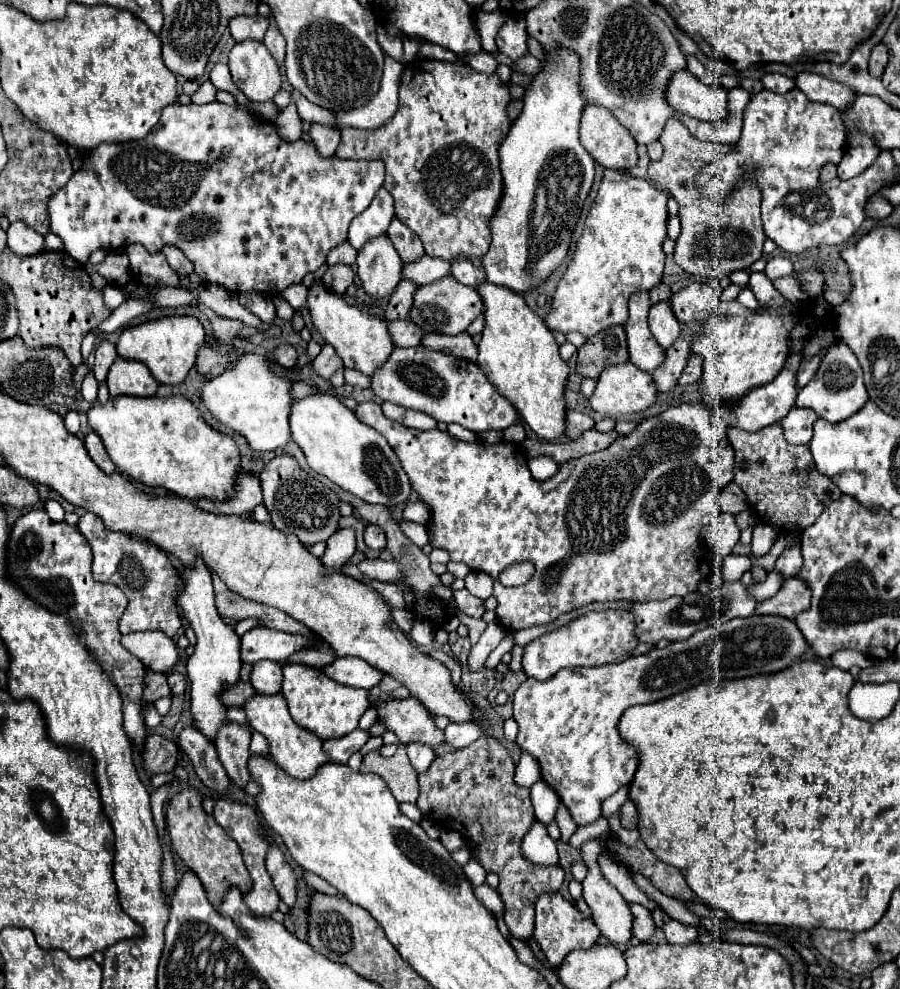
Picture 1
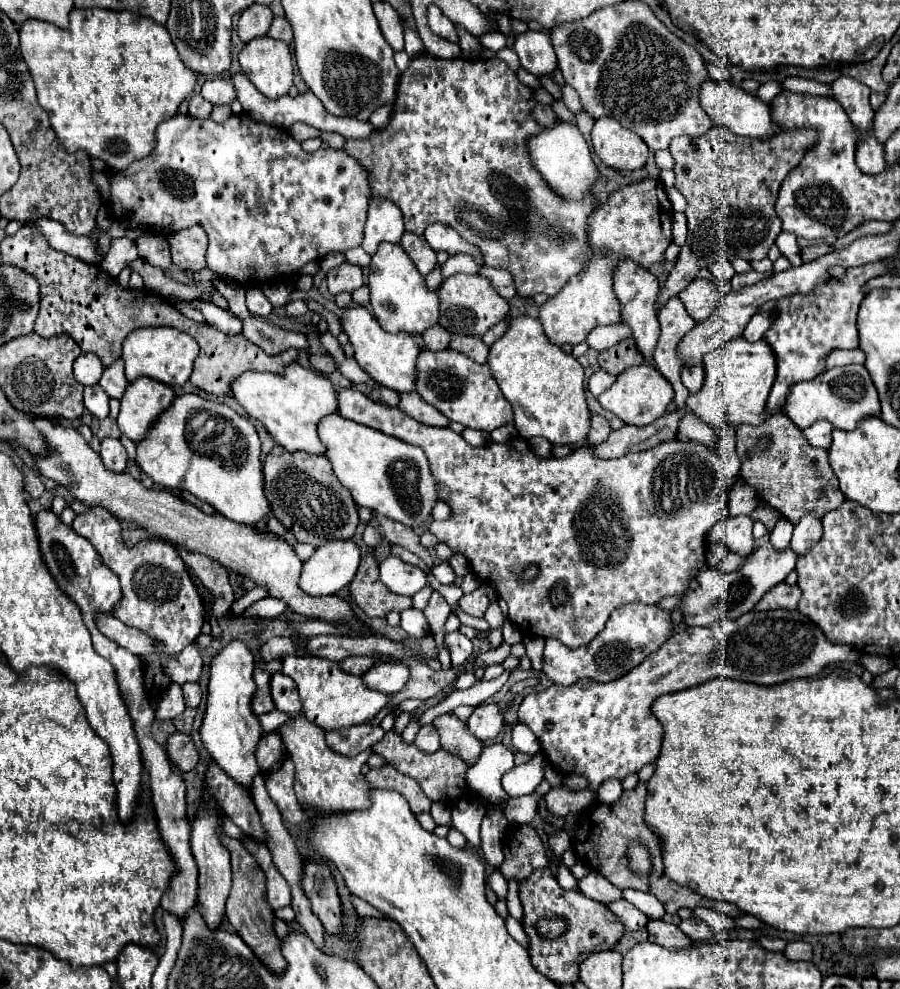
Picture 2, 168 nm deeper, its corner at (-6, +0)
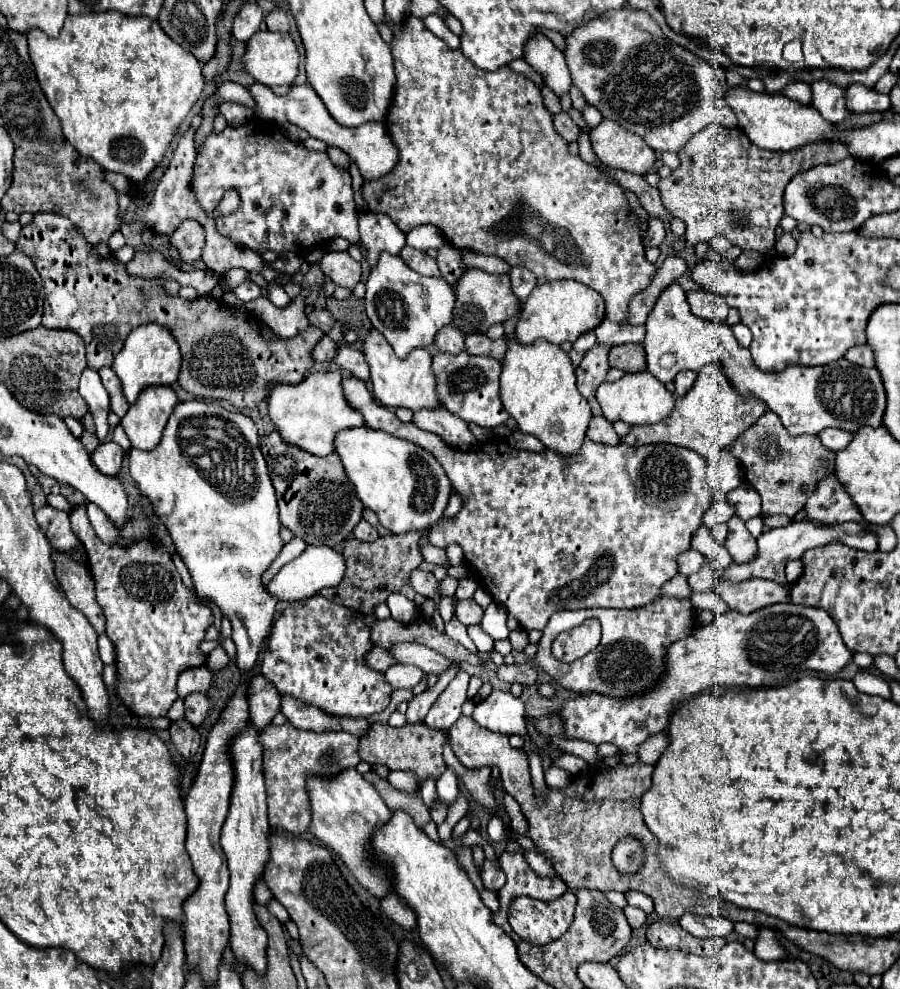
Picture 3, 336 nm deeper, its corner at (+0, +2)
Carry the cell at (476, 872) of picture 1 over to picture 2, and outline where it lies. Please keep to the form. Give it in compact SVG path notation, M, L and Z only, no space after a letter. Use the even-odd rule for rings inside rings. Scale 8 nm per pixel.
M462 799L451 809L452 827L458 829L474 849L480 849L480 826L484 817L484 805L474 799Z

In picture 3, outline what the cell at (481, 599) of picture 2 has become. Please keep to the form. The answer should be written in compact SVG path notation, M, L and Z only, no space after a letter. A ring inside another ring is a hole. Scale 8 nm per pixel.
M464 599L458 603L456 607L456 617L460 619L462 625L474 625L474 623L480 623L484 615L484 609L474 601L474 599Z

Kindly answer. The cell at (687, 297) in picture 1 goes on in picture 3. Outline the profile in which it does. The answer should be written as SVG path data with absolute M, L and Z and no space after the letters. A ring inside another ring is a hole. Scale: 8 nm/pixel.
M698 289L698 291L688 291L686 293L690 309L696 317L700 319L710 319L710 321L720 321L724 323L728 317L728 305L724 301L724 297L706 291L706 289Z

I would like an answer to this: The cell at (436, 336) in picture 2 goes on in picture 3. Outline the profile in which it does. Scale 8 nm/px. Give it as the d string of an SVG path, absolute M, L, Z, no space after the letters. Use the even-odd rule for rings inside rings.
M448 325L436 333L434 345L446 353L460 353L460 351L464 351L464 335L456 327Z

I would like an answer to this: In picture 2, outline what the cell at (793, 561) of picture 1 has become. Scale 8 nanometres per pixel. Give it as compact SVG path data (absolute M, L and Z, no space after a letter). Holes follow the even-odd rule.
M806 513L794 527L792 545L798 551L798 555L802 555L806 553L806 549L810 549L810 545L814 545L820 539L820 535L822 535L822 517L814 513Z

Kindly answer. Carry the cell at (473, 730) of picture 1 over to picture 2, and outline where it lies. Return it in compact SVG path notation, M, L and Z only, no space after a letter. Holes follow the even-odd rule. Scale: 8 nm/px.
M498 703L478 705L468 719L468 729L478 739L494 739L504 725L506 725L504 709Z

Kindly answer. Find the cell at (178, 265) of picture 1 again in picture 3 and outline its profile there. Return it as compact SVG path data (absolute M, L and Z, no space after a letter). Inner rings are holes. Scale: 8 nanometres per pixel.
M188 219L182 221L180 227L170 235L170 247L178 249L180 259L184 263L196 263L202 257L204 237L206 237L204 227L194 219Z

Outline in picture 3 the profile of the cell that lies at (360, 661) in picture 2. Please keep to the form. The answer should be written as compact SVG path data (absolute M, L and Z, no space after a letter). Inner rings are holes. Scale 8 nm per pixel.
M372 647L372 651L368 651L366 659L368 667L372 667L374 671L386 671L390 665L394 665L396 661L392 659L392 655L388 655L388 651L384 651L382 647Z

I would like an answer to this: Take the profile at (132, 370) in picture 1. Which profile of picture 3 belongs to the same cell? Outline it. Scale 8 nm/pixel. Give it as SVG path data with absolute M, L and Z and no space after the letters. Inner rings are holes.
M154 385L140 391L140 399L126 411L120 425L124 427L132 447L136 449L152 449L162 437L162 429L178 403L172 387Z

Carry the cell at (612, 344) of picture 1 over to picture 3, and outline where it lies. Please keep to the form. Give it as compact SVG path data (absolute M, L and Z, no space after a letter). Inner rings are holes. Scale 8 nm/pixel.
M618 345L618 347L612 347L608 351L608 361L610 361L610 367L616 367L616 369L622 369L622 371L628 371L628 373L638 373L638 371L644 371L646 369L646 357L644 357L644 347L640 345Z

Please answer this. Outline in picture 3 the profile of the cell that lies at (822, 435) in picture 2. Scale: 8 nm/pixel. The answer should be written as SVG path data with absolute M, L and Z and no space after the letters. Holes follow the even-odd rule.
M828 427L828 429L820 431L818 437L820 437L822 445L828 447L828 449L832 449L832 451L840 451L840 449L844 449L852 441L852 435L850 433L840 431L840 429L834 429L834 427Z

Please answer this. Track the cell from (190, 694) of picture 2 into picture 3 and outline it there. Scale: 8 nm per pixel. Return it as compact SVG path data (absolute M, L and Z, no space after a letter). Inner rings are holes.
M194 693L194 695L188 695L184 697L184 707L186 707L186 719L194 725L200 725L204 721L204 717L208 715L208 709L210 709L210 703L206 699L204 693Z

